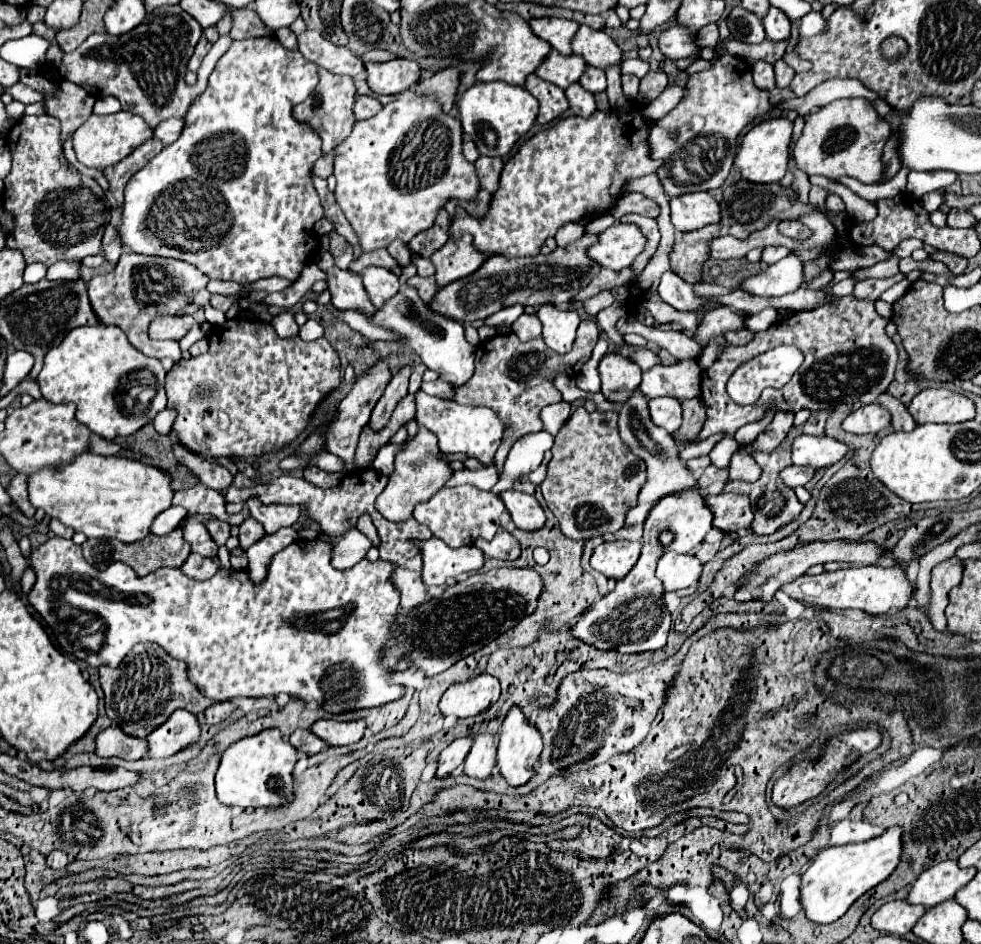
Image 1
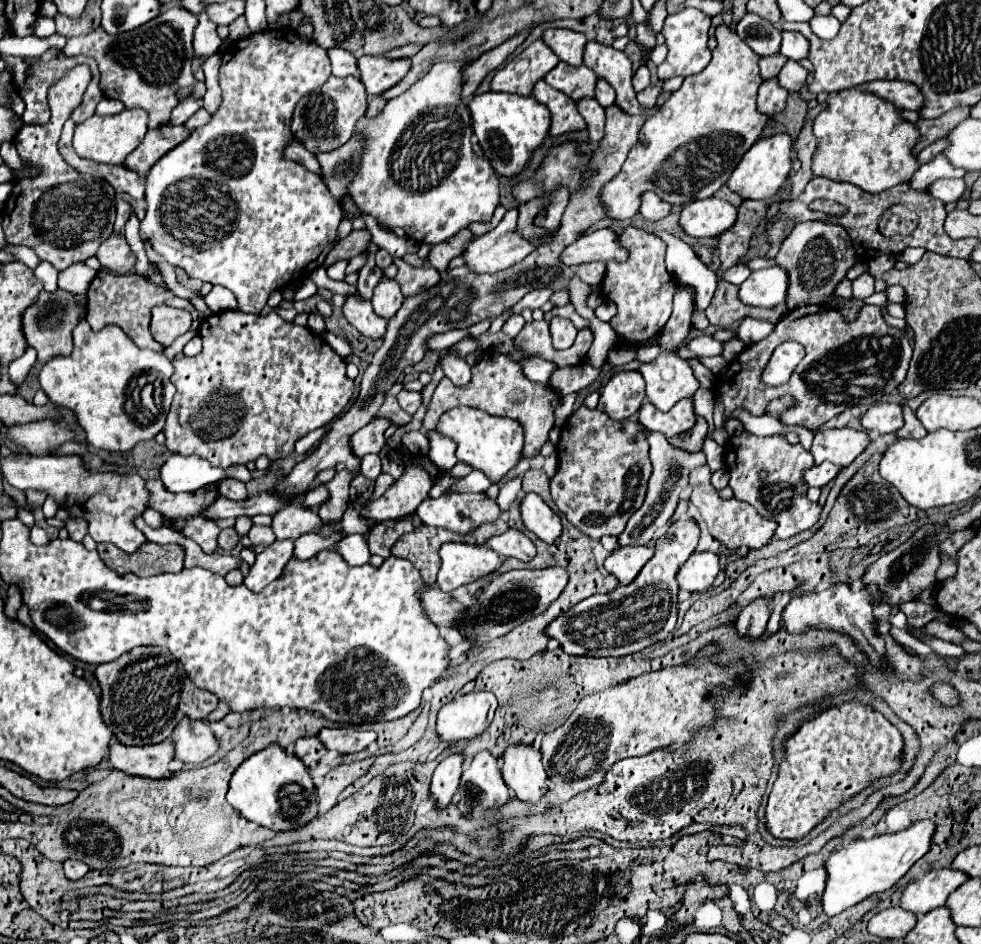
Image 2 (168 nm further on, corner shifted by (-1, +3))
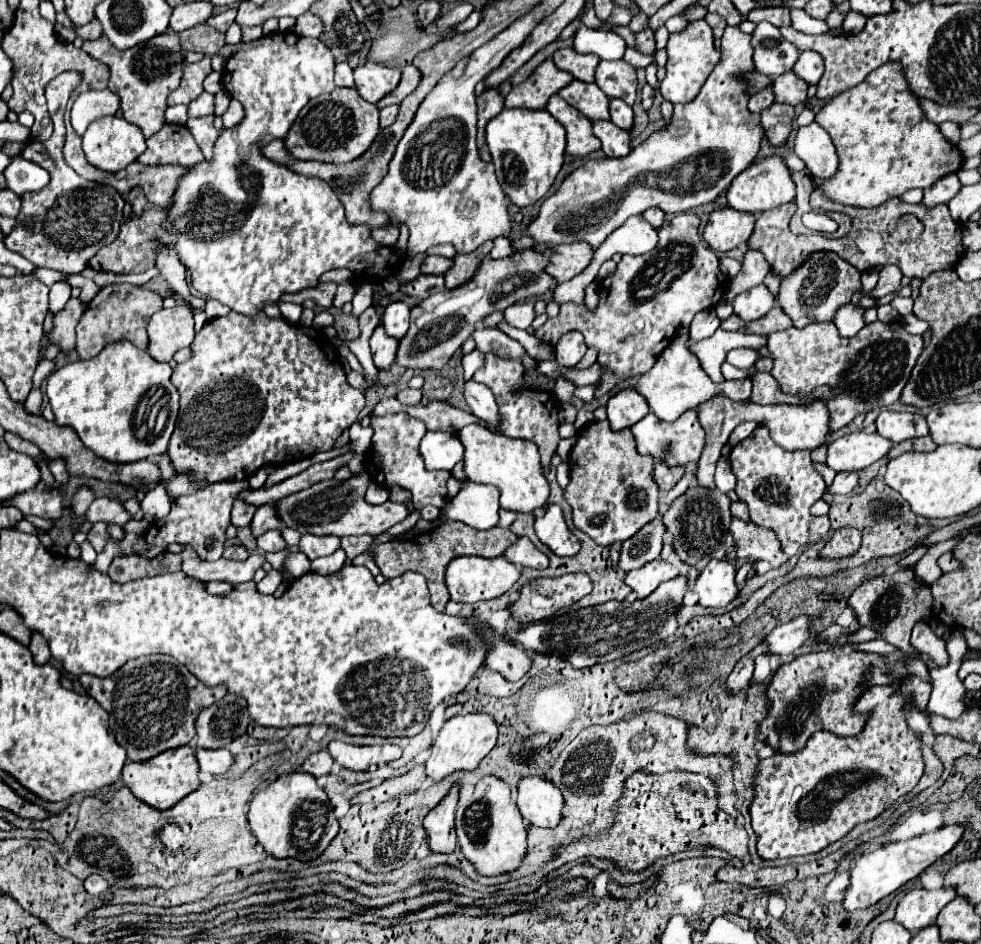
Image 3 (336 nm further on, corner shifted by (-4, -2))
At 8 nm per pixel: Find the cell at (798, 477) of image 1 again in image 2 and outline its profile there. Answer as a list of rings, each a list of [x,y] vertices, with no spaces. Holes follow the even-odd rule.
[[[820,464],[820,466],[810,466],[808,468],[808,472],[804,472],[804,482],[808,484],[808,486],[824,486],[824,484],[828,484],[836,474],[840,472],[840,468],[838,466],[834,466],[834,464]]]

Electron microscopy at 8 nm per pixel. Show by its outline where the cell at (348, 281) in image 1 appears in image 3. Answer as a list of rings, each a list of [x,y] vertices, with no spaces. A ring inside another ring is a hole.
[[[379,325],[371,337],[371,351],[377,369],[391,369],[397,357],[397,339],[389,337],[383,325]]]

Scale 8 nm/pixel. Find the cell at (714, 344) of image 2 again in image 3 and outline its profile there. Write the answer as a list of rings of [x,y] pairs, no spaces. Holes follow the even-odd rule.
[[[733,349],[727,355],[727,363],[739,367],[739,369],[749,369],[755,365],[755,361],[759,361],[763,355],[755,349]]]

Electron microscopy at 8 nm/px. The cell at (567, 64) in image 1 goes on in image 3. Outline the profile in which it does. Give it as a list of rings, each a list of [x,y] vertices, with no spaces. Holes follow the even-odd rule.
[[[573,81],[571,85],[559,91],[559,97],[563,97],[569,105],[573,105],[591,121],[609,121],[609,97],[601,93],[601,89],[595,83]]]

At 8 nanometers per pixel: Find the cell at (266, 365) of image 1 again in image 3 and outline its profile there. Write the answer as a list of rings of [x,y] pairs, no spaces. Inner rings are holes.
[[[231,311],[203,325],[191,343],[191,353],[189,361],[173,369],[173,385],[181,395],[181,409],[167,451],[175,473],[187,473],[191,481],[249,479],[265,465],[281,467],[313,453],[331,451],[337,437],[359,419],[365,407],[365,395],[347,383],[335,345],[315,327],[271,319],[265,313],[245,317]]]

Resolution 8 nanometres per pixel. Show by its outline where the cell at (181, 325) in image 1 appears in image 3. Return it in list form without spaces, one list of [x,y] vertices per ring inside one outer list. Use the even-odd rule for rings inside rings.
[[[177,305],[173,309],[161,309],[151,317],[147,325],[149,355],[157,361],[171,361],[175,351],[189,347],[195,339],[193,309]]]

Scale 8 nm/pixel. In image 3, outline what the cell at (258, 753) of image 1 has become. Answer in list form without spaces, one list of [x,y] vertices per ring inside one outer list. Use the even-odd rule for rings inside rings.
[[[297,771],[275,779],[261,793],[257,793],[249,803],[247,819],[251,833],[257,837],[257,841],[271,857],[275,859],[293,857],[309,863],[317,859],[339,833],[339,821],[337,817],[329,817],[329,813],[331,813],[329,797],[317,785],[315,777]]]

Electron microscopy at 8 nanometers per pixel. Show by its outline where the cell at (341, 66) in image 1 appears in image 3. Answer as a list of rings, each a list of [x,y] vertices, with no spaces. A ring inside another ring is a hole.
[[[347,61],[335,67],[335,83],[337,87],[353,87],[353,69],[349,67]]]

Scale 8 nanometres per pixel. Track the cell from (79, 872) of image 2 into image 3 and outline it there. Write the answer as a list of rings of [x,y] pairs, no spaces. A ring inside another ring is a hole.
[[[91,875],[91,877],[85,879],[85,889],[91,895],[101,895],[101,893],[107,893],[109,891],[109,883],[101,875]]]

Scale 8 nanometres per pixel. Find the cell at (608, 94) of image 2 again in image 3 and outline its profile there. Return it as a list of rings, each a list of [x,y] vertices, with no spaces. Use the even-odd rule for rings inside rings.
[[[611,99],[611,121],[619,127],[619,129],[625,129],[625,131],[631,131],[633,125],[635,125],[635,115],[633,115],[633,109],[621,101],[621,99]]]

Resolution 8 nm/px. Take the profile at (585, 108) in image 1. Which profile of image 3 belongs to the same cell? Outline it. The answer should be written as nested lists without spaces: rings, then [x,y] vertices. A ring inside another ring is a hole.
[[[595,121],[593,133],[601,139],[603,153],[607,157],[625,157],[631,151],[629,133],[623,129],[617,129],[611,121]]]

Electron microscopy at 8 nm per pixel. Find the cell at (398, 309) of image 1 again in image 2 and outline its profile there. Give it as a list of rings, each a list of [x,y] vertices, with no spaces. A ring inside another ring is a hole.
[[[444,350],[440,352],[438,366],[444,370],[444,374],[456,384],[464,386],[470,382],[470,364],[466,362],[466,356],[460,356],[456,350]]]

